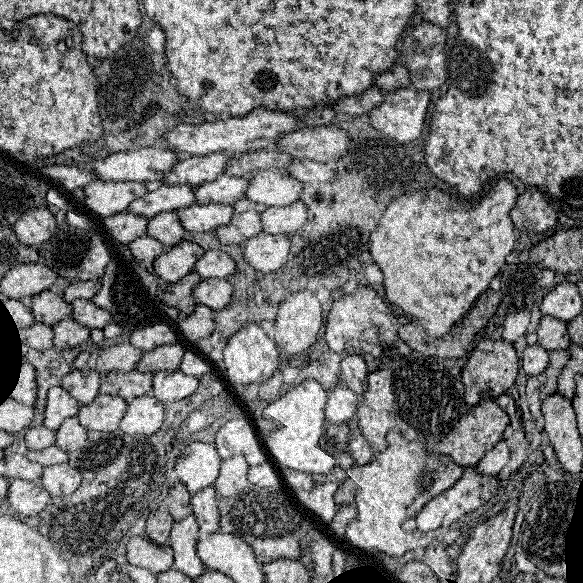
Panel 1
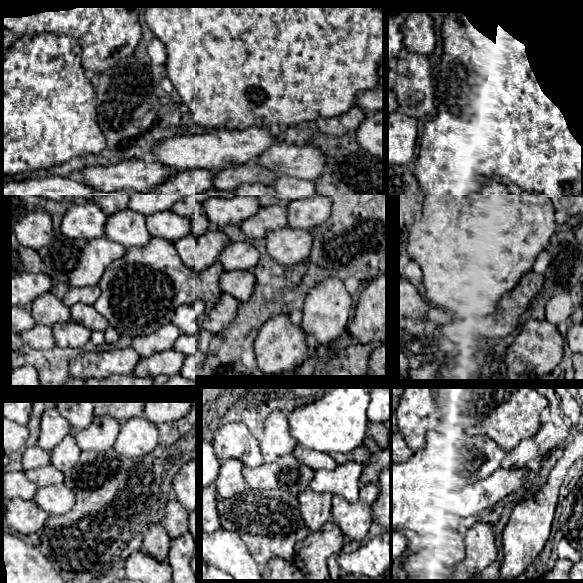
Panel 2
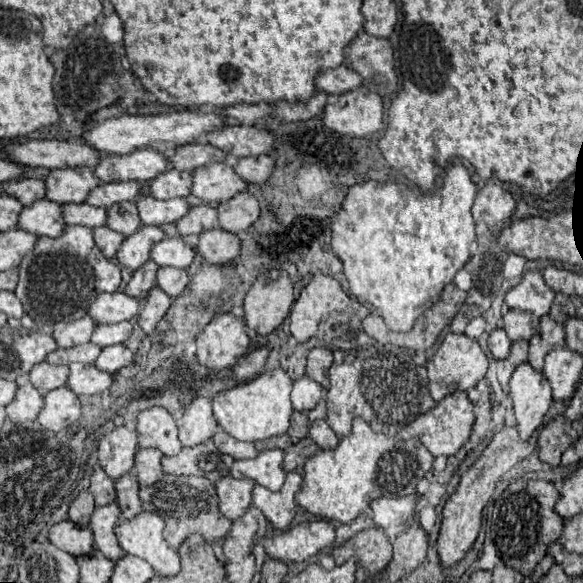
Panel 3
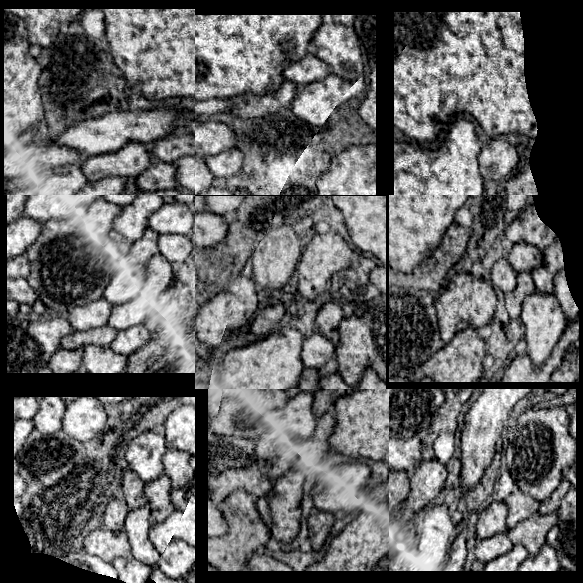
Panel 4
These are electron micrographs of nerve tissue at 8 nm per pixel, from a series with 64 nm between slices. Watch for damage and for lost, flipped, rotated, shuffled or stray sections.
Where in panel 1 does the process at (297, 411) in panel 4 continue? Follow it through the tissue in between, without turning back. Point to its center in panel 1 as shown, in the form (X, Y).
(321, 502)

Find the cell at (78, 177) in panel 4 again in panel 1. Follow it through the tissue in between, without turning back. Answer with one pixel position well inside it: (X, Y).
(105, 199)

